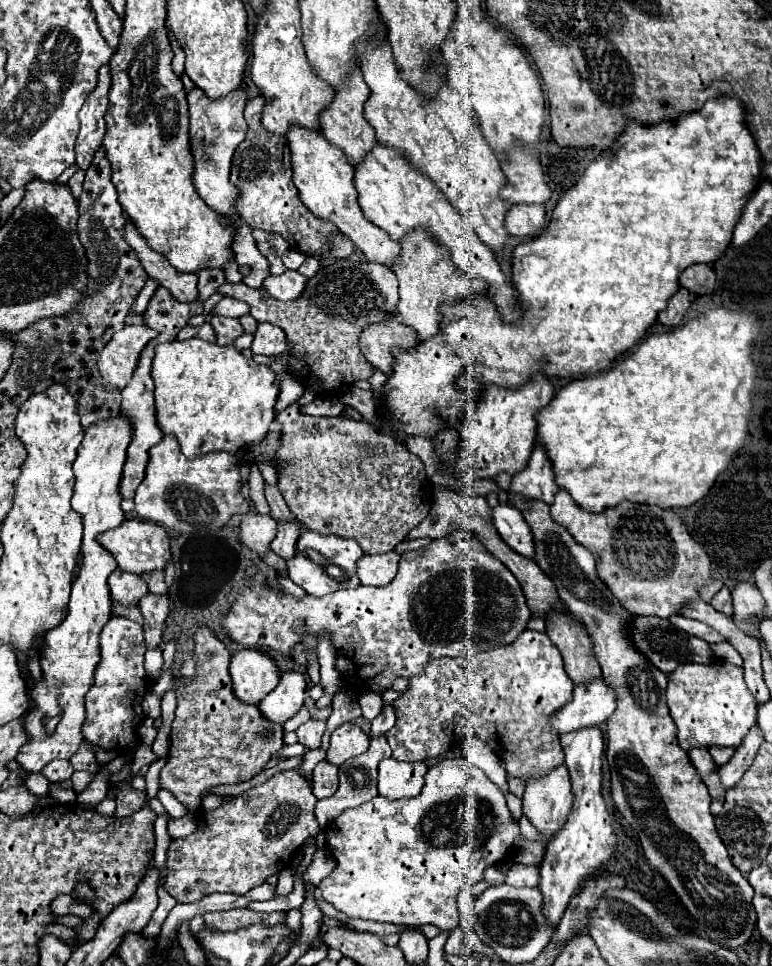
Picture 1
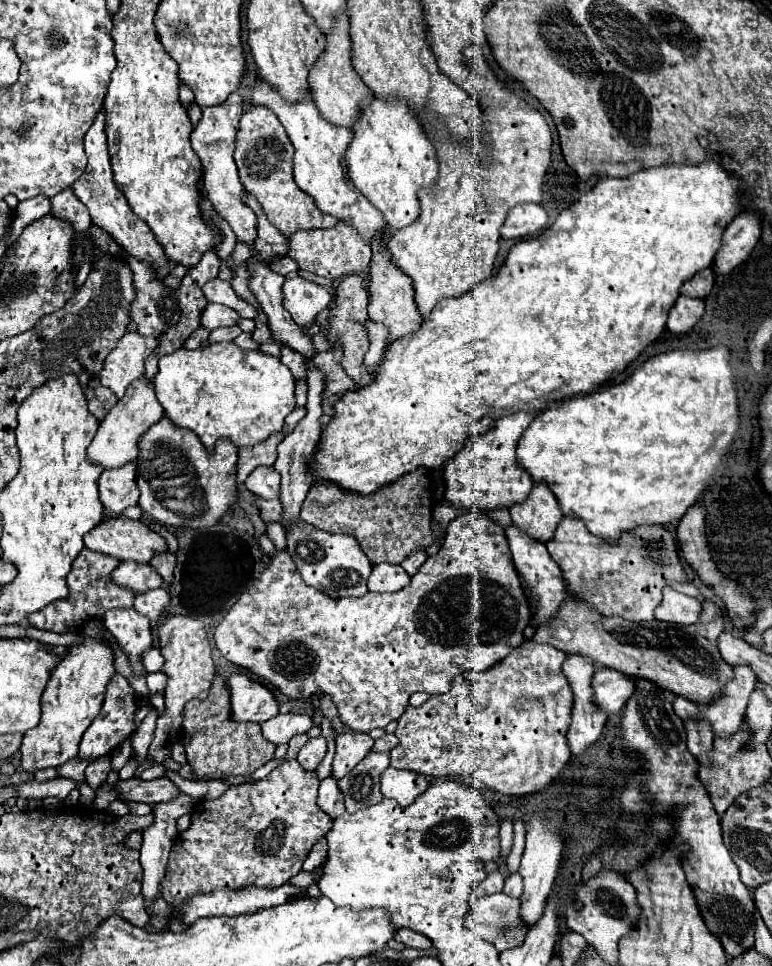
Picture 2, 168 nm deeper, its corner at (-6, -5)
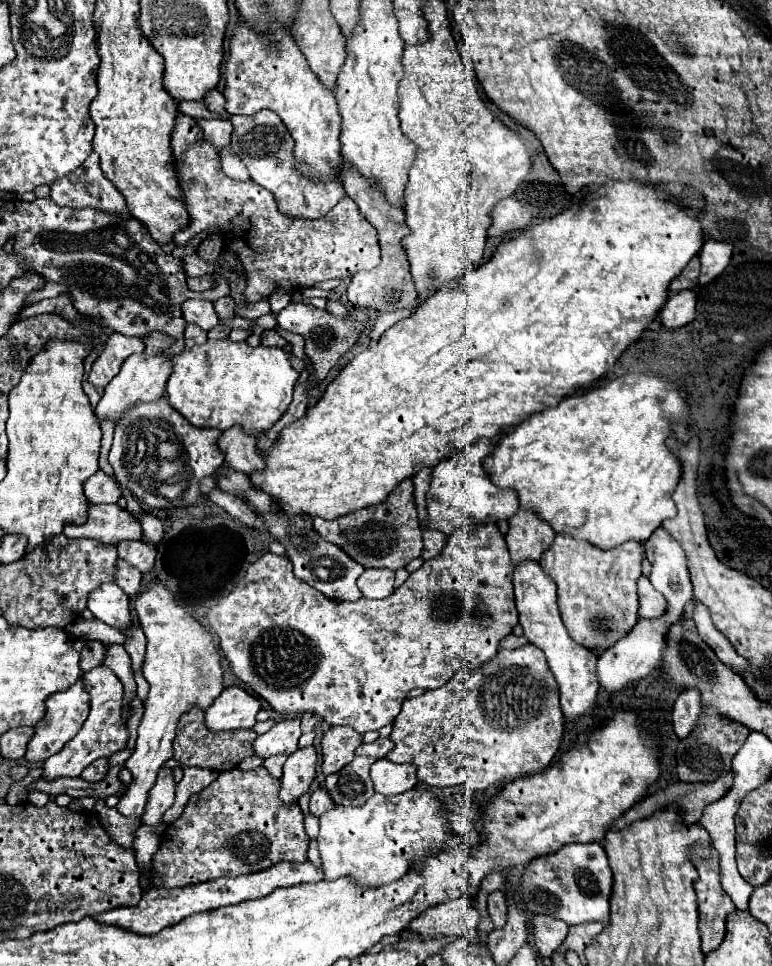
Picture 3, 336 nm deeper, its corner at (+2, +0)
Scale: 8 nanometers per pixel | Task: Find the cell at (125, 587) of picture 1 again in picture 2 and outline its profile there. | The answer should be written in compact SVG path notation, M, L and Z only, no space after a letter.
M136 561L120 563L120 567L112 573L112 581L132 589L134 593L162 587L162 577L156 575L156 569L152 569L152 565L136 565Z

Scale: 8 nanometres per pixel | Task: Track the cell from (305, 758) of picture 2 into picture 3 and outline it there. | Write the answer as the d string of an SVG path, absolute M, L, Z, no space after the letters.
M314 746L298 748L292 756L288 756L282 772L282 784L280 784L280 798L284 802L298 800L316 778L316 762L318 754Z

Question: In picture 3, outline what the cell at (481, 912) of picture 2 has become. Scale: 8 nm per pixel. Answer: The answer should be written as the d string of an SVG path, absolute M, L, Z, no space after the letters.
M456 898L428 908L422 916L414 918L408 924L408 928L426 938L438 934L446 934L446 936L466 934L470 936L472 942L480 942L478 938L480 920L482 914L476 908L476 898Z

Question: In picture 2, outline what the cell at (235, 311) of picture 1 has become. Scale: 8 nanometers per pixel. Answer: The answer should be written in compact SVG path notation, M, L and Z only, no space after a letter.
M208 303L204 307L202 317L200 317L200 321L202 321L200 325L204 329L208 329L208 331L214 331L218 327L232 327L232 325L236 325L238 319L240 317L238 317L238 313L234 309L228 309L228 307L216 305L216 303Z

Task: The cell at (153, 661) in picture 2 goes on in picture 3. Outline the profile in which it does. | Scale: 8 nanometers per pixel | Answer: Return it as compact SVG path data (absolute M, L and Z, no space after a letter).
M76 620L74 624L68 624L66 626L66 632L76 636L76 638L82 638L82 640L100 640L100 642L106 642L106 644L124 644L126 638L120 630L114 630L112 626L100 622L100 620Z

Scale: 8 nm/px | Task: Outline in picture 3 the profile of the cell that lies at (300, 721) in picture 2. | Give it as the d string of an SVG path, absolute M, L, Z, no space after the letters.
M286 718L274 724L266 734L260 734L254 740L254 750L258 756L268 758L280 752L292 754L298 748L298 738L300 738L300 718Z

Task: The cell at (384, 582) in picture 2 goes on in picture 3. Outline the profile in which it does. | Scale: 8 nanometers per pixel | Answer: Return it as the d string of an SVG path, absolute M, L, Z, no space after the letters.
M366 568L358 578L358 588L366 598L386 598L394 592L394 572L388 568Z

